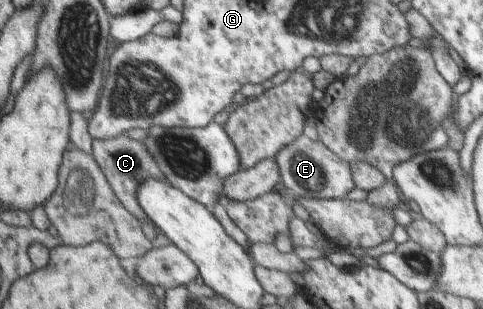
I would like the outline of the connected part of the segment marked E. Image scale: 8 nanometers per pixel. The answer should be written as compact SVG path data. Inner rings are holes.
M301 135L299 140L293 141L290 147L282 147L273 157L278 169L278 176L283 182L285 190L301 198L345 198L346 193L354 187L348 163L339 159L325 147L318 139L311 140Z

